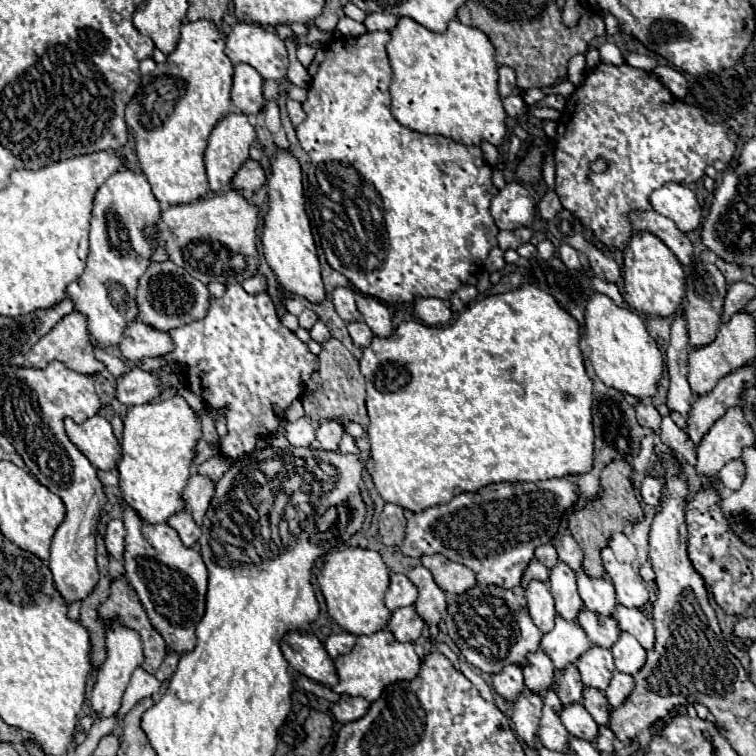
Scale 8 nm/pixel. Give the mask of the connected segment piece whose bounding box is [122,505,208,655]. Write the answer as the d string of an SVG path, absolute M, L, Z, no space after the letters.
M126 505L122 521L126 525L126 577L138 593L152 627L162 635L166 647L178 655L186 655L196 645L194 631L206 611L206 565L200 553L184 547L174 529L170 529L166 523L146 525L132 509L126 509Z

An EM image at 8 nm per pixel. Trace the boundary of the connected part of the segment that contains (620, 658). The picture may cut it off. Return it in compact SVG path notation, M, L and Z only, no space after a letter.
M620 633L618 641L612 645L612 655L614 655L614 663L616 669L622 673L630 673L634 675L646 661L646 651L644 647L630 635L630 633Z

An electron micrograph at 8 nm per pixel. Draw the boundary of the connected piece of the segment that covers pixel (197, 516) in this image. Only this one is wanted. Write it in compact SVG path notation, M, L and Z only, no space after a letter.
M192 475L182 491L182 499L186 503L186 509L192 513L194 521L202 525L202 517L210 505L210 499L214 495L214 485L208 477L202 475Z

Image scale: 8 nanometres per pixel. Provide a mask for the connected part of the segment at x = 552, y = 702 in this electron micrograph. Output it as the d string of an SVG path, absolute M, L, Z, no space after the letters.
M546 691L544 695L544 707L540 717L540 729L538 739L544 747L554 751L566 751L566 727L558 721L558 709L562 709L562 703L554 691Z

